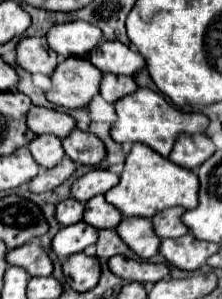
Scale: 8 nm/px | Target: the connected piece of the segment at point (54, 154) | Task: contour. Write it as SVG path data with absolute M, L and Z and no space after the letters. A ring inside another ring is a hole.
M39 135L39 137L35 137L31 141L29 149L31 149L31 155L35 157L35 161L45 169L55 167L65 157L65 151L61 147L61 139L57 139L55 135Z

